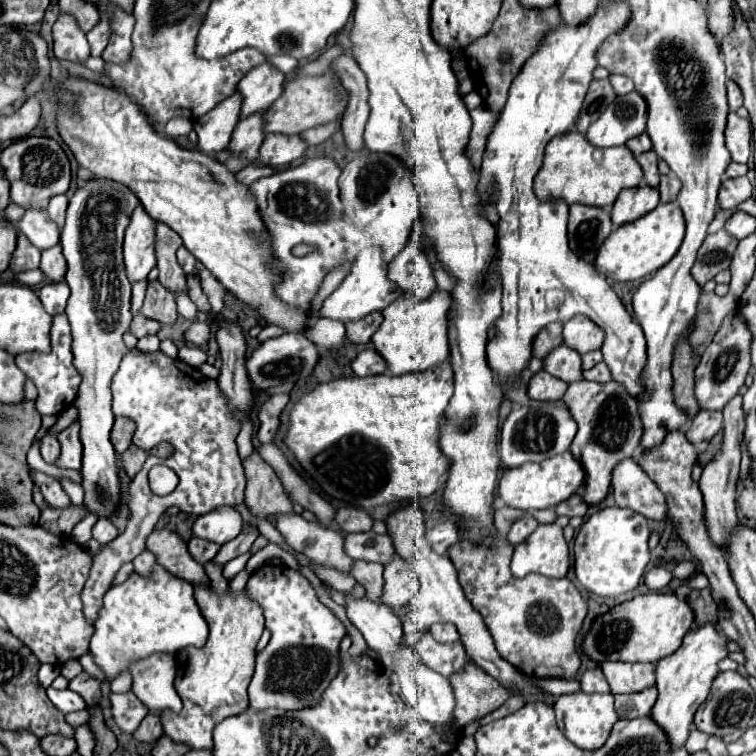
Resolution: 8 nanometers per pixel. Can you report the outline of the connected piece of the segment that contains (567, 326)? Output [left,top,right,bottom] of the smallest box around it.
[564,315,604,355]

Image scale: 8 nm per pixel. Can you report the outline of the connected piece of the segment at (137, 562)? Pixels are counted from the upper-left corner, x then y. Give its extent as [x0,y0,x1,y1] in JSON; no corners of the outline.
[132,549,156,577]

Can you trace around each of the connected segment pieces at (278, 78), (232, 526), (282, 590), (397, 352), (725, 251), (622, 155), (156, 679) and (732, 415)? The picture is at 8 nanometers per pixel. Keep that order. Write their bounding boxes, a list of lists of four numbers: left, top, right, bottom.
[[238,63,286,119],[192,507,244,545],[246,565,348,711],[372,291,452,375],[692,229,738,287],[534,131,642,207],[132,657,182,713],[700,395,742,547]]

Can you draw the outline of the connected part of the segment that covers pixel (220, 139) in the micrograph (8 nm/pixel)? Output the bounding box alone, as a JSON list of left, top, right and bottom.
[194,93,238,155]

